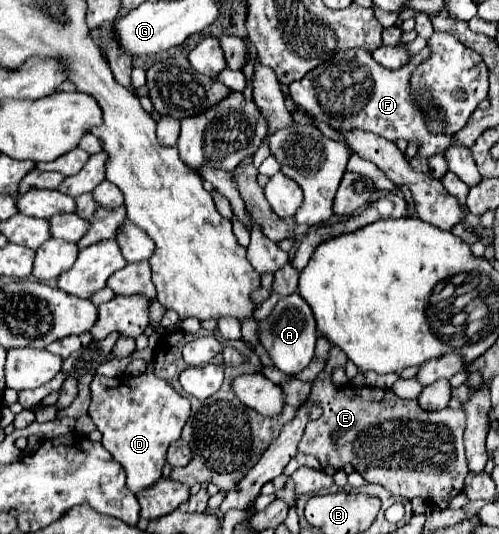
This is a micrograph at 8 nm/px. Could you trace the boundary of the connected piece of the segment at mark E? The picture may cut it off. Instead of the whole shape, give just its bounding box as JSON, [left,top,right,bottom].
[298,347,468,507]

